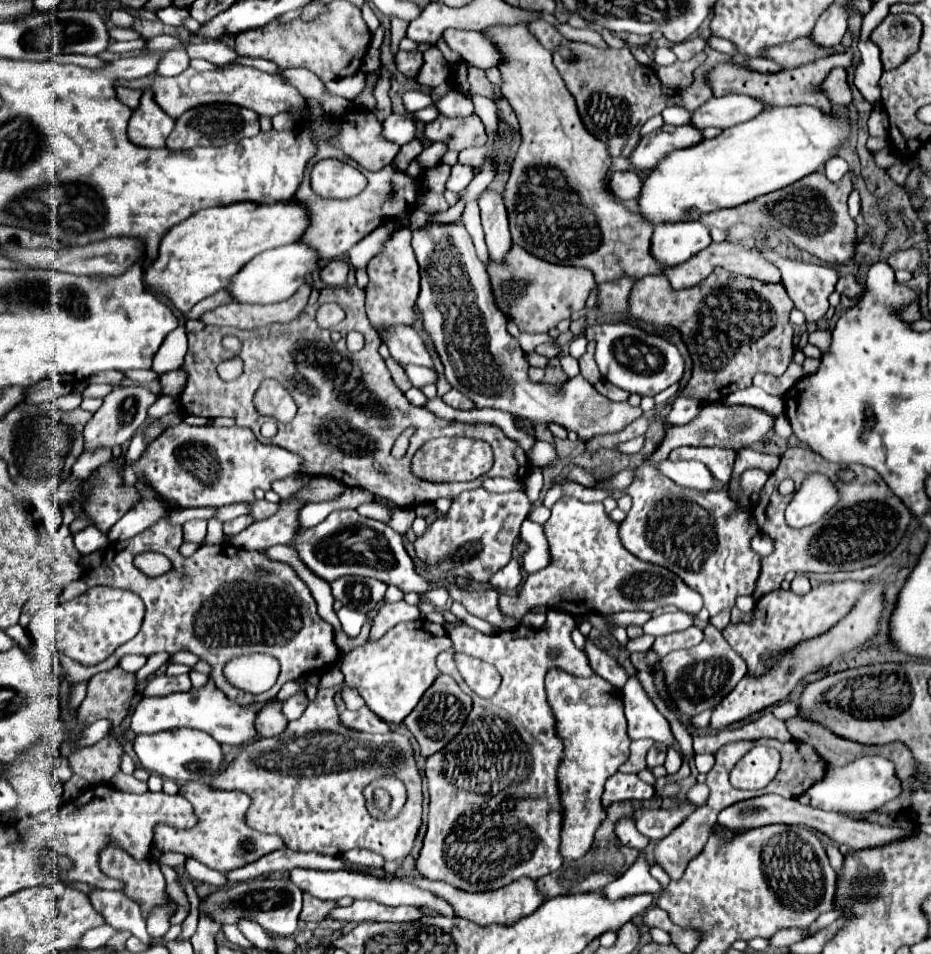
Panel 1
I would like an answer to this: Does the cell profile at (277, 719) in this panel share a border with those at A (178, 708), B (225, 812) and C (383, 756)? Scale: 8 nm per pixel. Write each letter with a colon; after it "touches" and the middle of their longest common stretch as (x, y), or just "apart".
A: touches (255, 724)
B: apart
C: touches (276, 735)

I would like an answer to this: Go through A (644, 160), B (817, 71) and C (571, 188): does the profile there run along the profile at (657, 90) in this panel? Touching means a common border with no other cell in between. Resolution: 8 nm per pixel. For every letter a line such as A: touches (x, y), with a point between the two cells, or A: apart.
A: touches (633, 148)
B: touches (708, 71)
C: touches (569, 90)

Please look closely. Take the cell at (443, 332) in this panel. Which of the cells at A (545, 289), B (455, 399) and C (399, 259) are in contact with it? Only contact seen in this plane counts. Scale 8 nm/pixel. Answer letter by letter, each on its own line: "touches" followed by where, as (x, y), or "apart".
A: touches (491, 287)
B: touches (465, 395)
C: touches (418, 270)

